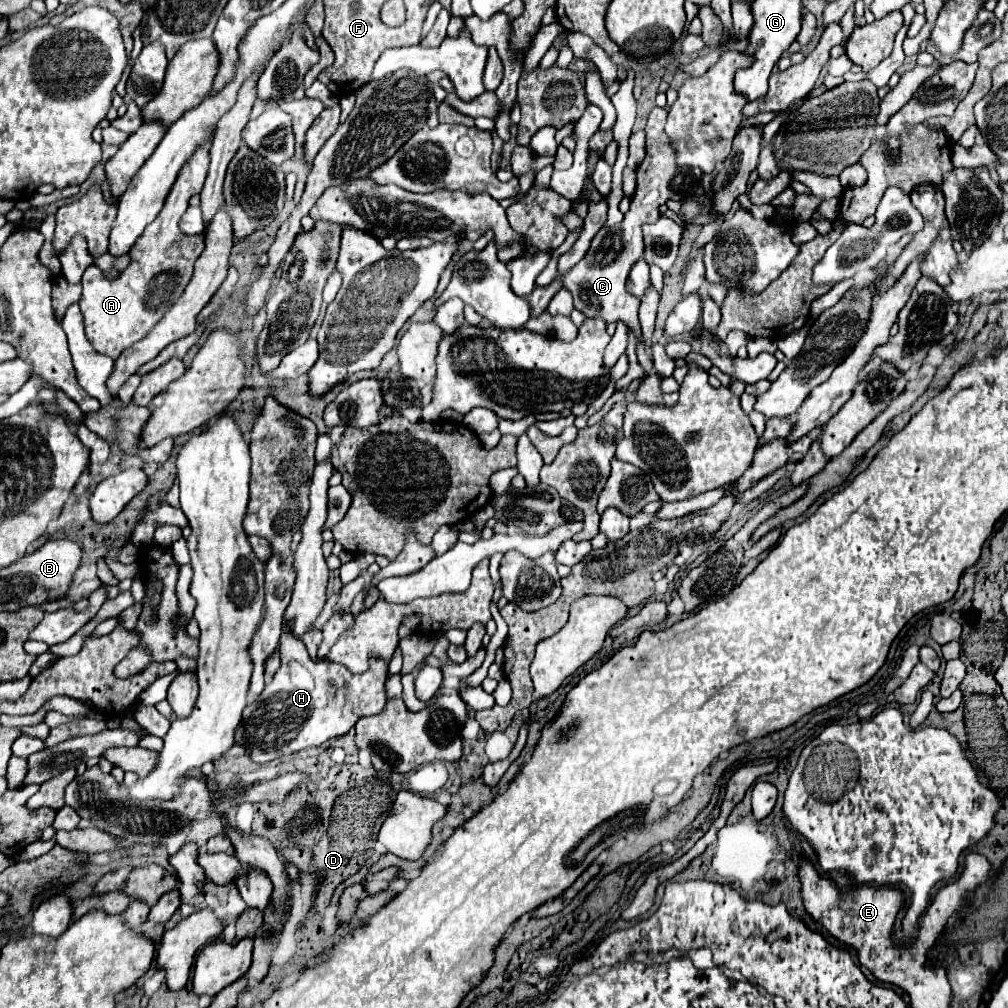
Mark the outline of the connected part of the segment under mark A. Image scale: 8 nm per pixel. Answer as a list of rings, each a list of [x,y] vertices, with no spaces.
[[[210,142],[200,146],[196,154],[184,164],[184,168],[178,174],[176,184],[172,186],[166,206],[156,216],[156,220],[146,228],[144,236],[136,240],[136,244],[130,250],[130,266],[122,270],[116,278],[108,280],[104,278],[104,272],[90,264],[84,278],[82,278],[82,298],[80,298],[80,310],[84,314],[86,324],[86,338],[92,344],[92,348],[100,354],[106,354],[110,358],[118,358],[128,346],[140,342],[144,334],[164,318],[164,314],[172,308],[172,304],[180,298],[184,288],[188,286],[194,262],[204,250],[204,236],[186,236],[178,222],[182,214],[188,208],[190,196],[200,192],[204,186],[204,178],[208,174],[208,150]]]

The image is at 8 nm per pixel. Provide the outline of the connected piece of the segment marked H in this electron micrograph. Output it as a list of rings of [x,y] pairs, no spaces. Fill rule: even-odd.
[[[286,618],[282,622],[280,650],[280,670],[274,674],[272,682],[266,684],[264,692],[246,706],[242,722],[234,734],[236,744],[248,750],[252,762],[266,764],[302,748],[322,746],[330,738],[346,734],[360,718],[378,714],[384,708],[384,682],[388,668],[384,660],[374,658],[370,668],[362,674],[352,674],[346,666],[332,662],[312,662],[306,646],[288,630]],[[328,680],[334,682],[334,690],[328,688]]]

